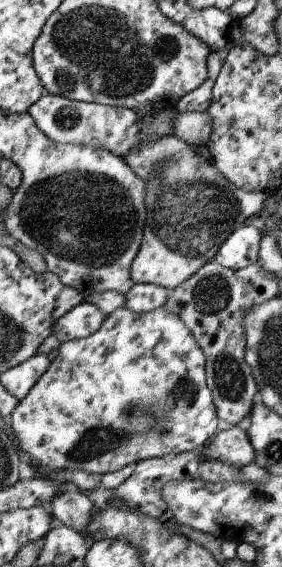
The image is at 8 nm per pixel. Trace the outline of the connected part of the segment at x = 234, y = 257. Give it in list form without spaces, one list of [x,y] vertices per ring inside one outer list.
[[[239,225],[223,243],[213,261],[234,270],[257,264],[262,234],[255,226]]]

